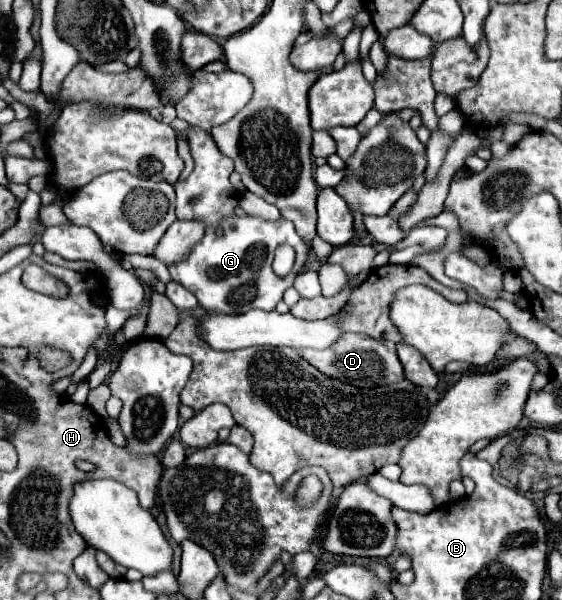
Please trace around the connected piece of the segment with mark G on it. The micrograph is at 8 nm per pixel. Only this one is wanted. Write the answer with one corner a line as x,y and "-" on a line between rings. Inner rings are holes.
249,214
229,216
219,222
219,228
223,230
221,238
215,236
215,228
217,226
209,226
205,230
205,236
191,248
187,258
167,266
171,280
187,286
187,290
195,294
199,306
205,310
223,314
241,314
253,308
275,310
277,302
283,298
283,292
293,286
295,276
305,266
311,246
295,232
295,226
285,218
271,222
-
279,244
289,244
297,252
293,272
287,278
277,278
271,270
271,260

